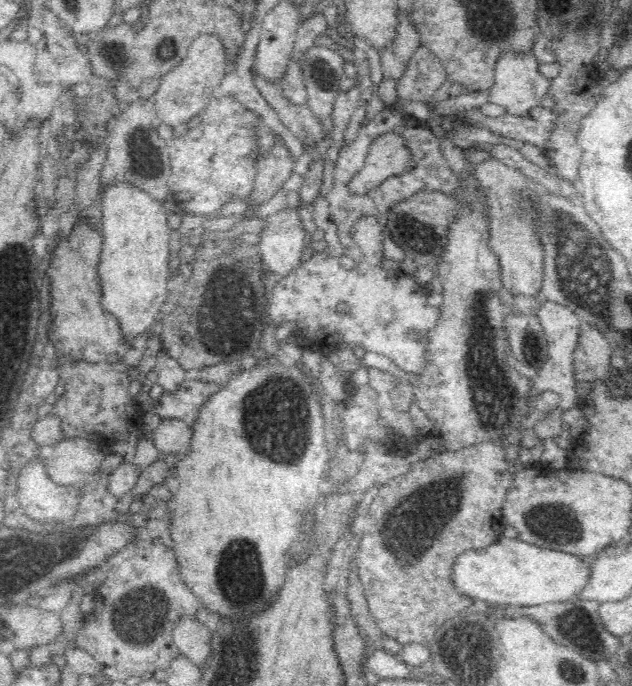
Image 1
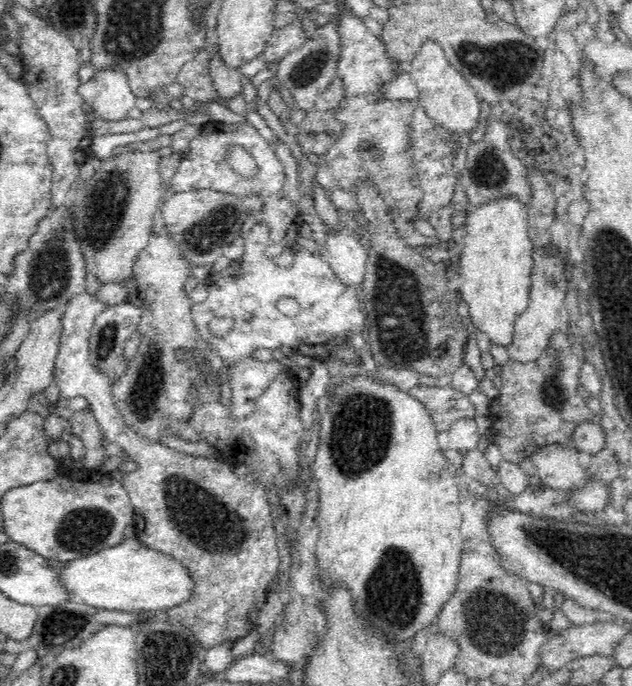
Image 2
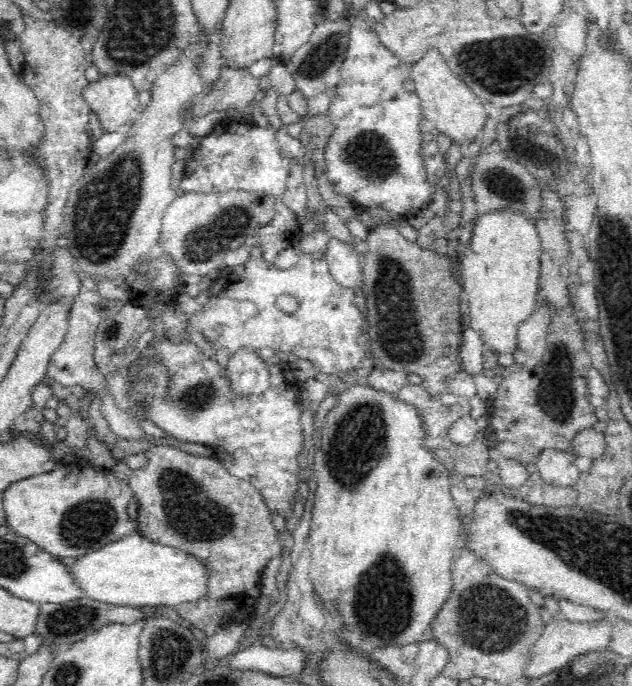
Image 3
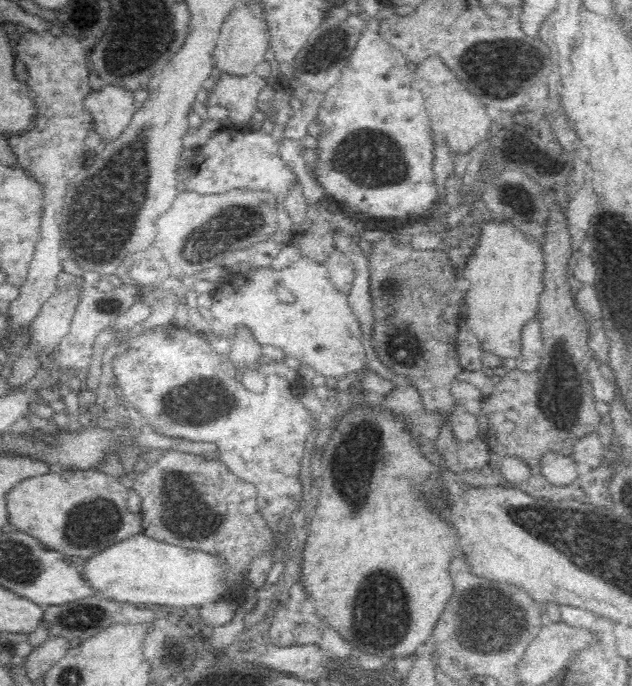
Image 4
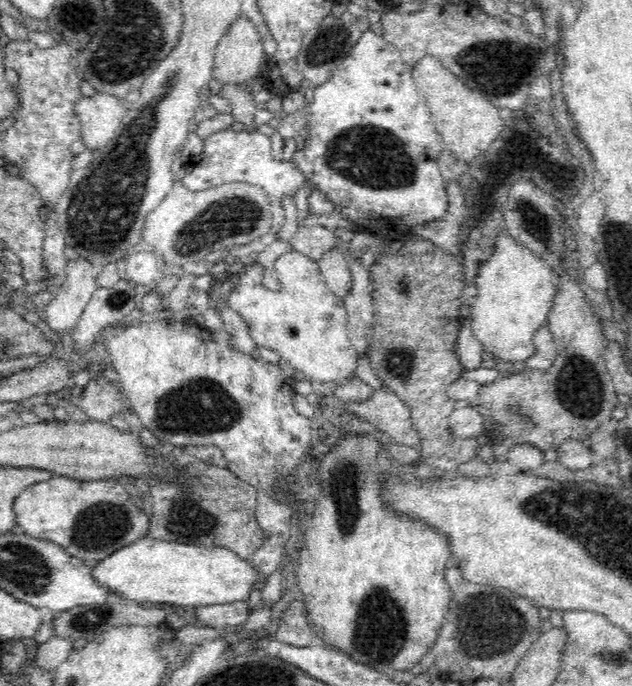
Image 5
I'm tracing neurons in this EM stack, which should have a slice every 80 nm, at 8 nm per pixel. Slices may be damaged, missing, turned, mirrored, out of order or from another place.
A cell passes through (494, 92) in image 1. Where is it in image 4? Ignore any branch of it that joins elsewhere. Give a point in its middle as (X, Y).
(112, 109)

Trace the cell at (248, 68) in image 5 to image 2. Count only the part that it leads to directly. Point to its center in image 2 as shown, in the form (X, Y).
(245, 20)

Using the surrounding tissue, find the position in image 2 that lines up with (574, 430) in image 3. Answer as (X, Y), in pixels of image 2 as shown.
(575, 430)

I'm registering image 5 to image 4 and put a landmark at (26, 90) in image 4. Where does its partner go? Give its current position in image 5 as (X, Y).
(13, 90)

